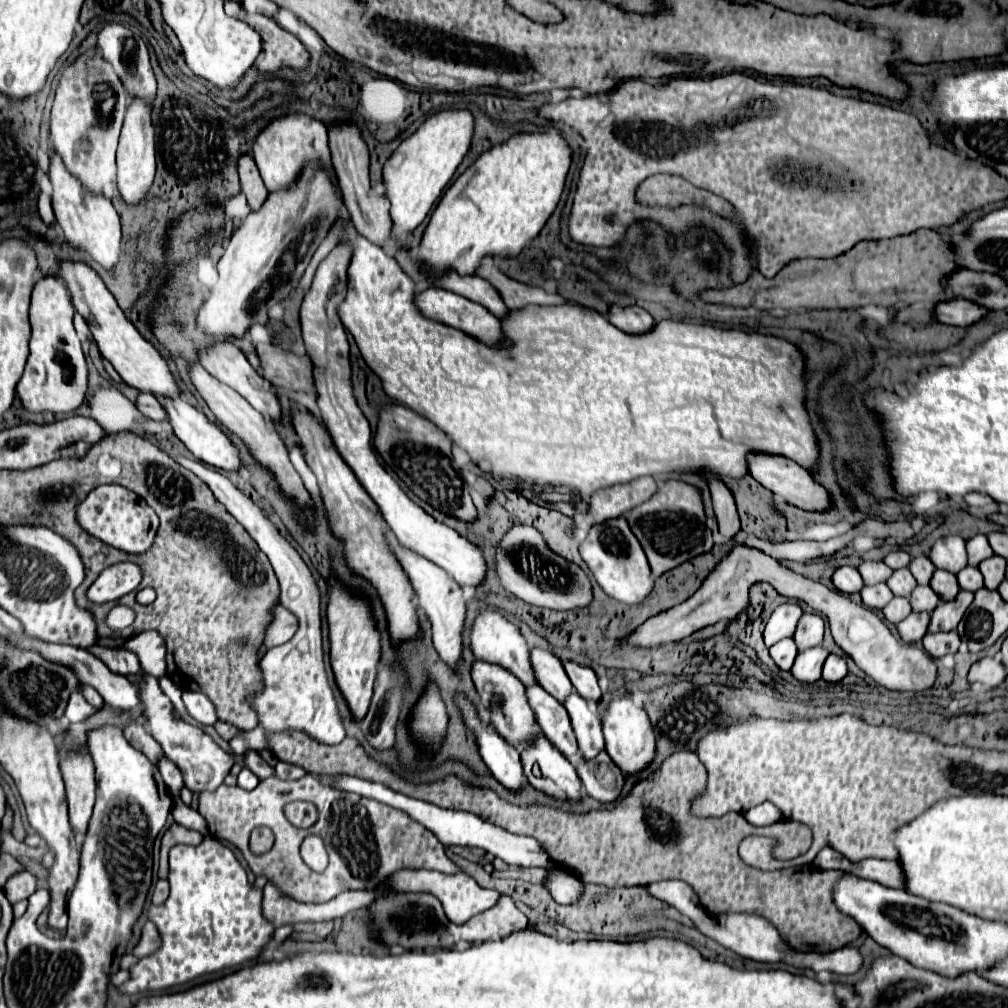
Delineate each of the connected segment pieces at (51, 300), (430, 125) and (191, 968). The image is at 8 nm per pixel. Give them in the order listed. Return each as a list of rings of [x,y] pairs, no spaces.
[[[56,278],[38,280],[30,302],[30,356],[16,392],[28,412],[68,414],[84,404],[88,392],[88,364],[72,326],[72,300],[66,284]]]
[[[438,112],[428,118],[416,134],[402,140],[402,144],[394,150],[394,154],[384,164],[382,180],[386,186],[384,196],[390,202],[390,218],[392,218],[392,240],[400,242],[406,234],[410,234],[430,212],[432,204],[442,194],[444,186],[454,176],[458,164],[468,152],[472,140],[474,120],[470,112]]]
[[[204,836],[198,846],[178,844],[169,852],[169,874],[167,878],[170,885],[168,900],[160,906],[148,908],[148,920],[152,920],[160,934],[160,948],[140,958],[130,968],[130,978],[118,988],[120,994],[140,994],[152,990],[164,990],[174,984],[184,984],[194,980],[202,974],[220,972],[224,968],[240,966],[248,960],[256,960],[264,946],[274,938],[274,924],[262,914],[262,888],[254,888],[248,882],[246,869],[234,856],[234,852],[220,844],[212,836]]]

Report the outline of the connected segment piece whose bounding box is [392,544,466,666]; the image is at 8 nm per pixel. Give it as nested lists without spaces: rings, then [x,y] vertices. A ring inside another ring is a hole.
[[[398,544],[398,546],[392,546],[392,552],[398,558],[402,570],[406,572],[406,576],[414,588],[418,608],[422,608],[432,622],[434,648],[436,648],[438,656],[446,664],[456,666],[456,662],[460,660],[460,652],[462,652],[462,624],[464,624],[464,612],[466,612],[466,600],[464,600],[462,588],[440,566],[436,566],[434,562],[416,554],[414,550]]]

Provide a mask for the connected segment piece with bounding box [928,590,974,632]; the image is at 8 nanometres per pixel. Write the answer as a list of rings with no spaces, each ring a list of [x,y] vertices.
[[[960,590],[958,596],[950,602],[940,602],[934,612],[930,614],[930,626],[928,632],[948,632],[954,630],[958,626],[958,622],[962,620],[966,608],[970,606],[974,594]]]

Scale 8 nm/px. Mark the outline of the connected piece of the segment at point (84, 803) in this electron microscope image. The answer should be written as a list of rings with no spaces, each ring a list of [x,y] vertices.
[[[64,756],[60,770],[66,784],[70,824],[74,832],[88,832],[88,822],[94,808],[94,764],[90,756]]]

